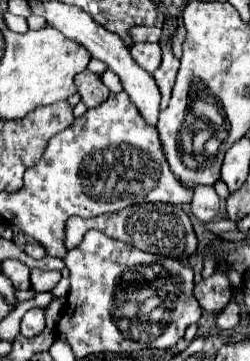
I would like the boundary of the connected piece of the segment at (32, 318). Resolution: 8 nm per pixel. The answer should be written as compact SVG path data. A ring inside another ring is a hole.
M34 307L34 309L30 309L30 311L24 315L24 319L22 319L22 331L20 331L20 333L22 333L24 337L32 339L32 337L40 335L42 329L44 329L44 309Z

